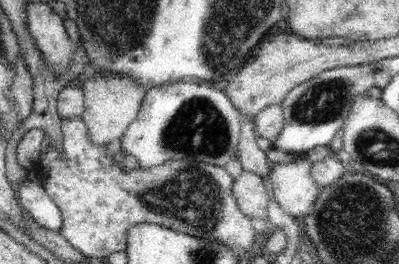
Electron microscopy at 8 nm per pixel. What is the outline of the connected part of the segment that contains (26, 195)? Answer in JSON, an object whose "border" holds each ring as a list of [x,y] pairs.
{"border":[[[29,183],[17,189],[17,201],[24,212],[30,214],[41,226],[50,231],[60,227],[60,214],[57,205],[47,195],[44,188]]]}

